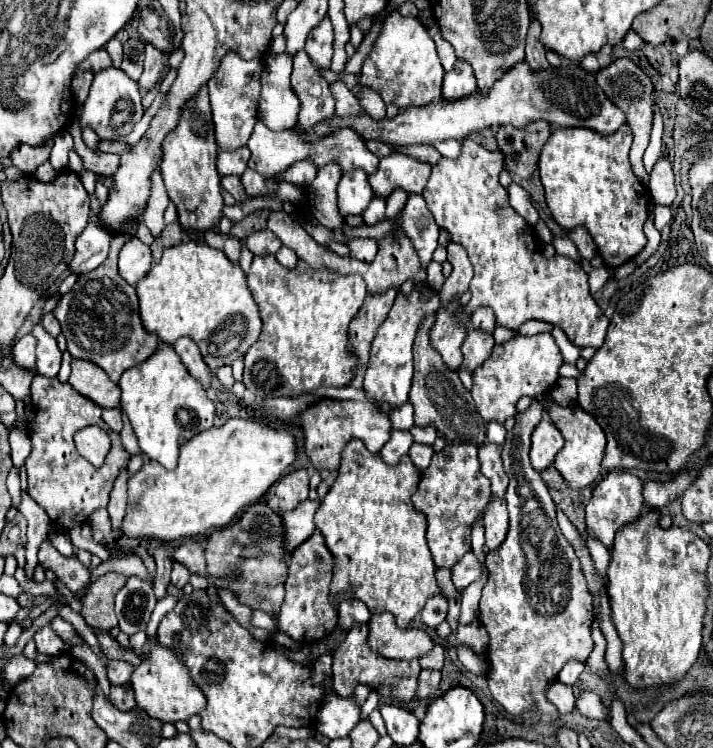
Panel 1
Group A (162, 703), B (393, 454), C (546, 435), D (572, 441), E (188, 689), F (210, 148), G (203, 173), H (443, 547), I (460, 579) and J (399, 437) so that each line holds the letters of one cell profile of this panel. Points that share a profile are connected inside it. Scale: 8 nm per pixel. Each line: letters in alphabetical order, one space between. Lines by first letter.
A E
B J
C
D
F G
H
I

